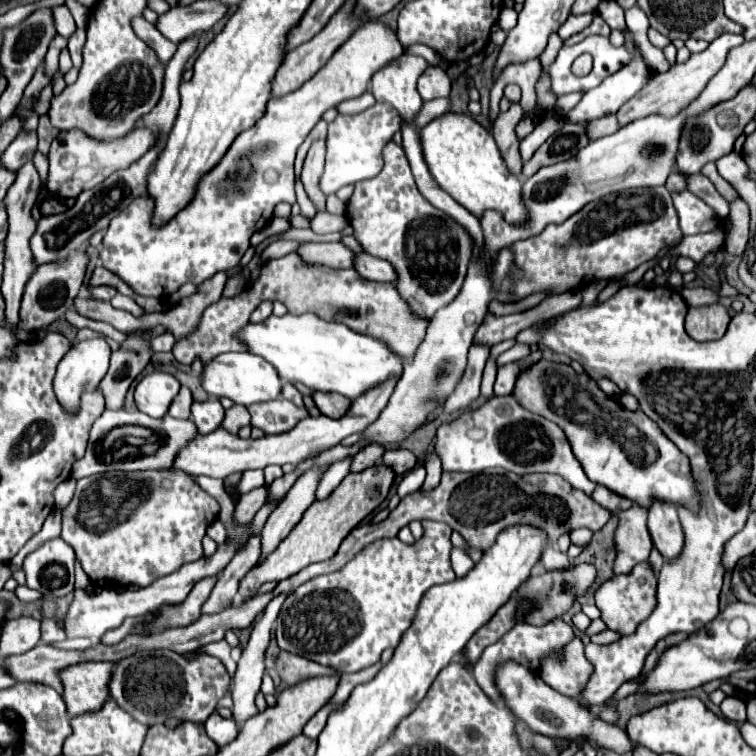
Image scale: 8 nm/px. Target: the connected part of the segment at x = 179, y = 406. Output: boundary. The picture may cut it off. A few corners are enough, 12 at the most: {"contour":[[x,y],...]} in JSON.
{"contour":[[182,387],[170,405],[168,415],[190,419],[192,395]]}

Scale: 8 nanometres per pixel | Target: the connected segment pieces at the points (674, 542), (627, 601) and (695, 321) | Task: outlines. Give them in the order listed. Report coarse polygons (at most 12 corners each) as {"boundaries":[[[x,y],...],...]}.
{"boundaries":[[[654,501],[648,531],[664,561],[684,547],[684,529],[670,503]],[[640,563],[596,591],[608,629],[634,633],[656,605],[656,575]],[[720,301],[690,307],[686,333],[714,341],[726,333],[728,307]]]}

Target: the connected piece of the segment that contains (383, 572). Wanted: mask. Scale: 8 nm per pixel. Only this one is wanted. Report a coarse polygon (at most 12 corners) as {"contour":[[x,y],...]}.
{"contour":[[452,527],[376,539],[296,587],[280,649],[354,673],[456,579]]}

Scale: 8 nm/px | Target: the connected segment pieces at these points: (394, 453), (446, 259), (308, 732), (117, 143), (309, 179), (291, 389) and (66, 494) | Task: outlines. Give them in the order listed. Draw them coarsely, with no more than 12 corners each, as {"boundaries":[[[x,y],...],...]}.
{"boundaries":[[[392,449],[380,463],[396,475],[404,475],[416,465],[408,449]],[[404,149],[348,203],[366,253],[430,319],[464,285],[470,237],[420,195]],[[324,707],[304,725],[302,733],[310,739],[322,733],[334,707]],[[60,131],[46,187],[76,197],[152,147],[132,131],[108,143]],[[316,139],[306,155],[302,183],[316,205],[324,211],[326,197],[318,189],[324,171],[326,139]],[[284,385],[282,397],[292,401],[298,407],[302,403],[302,395],[294,385]],[[68,479],[54,491],[56,509],[70,503],[76,479]]]}

